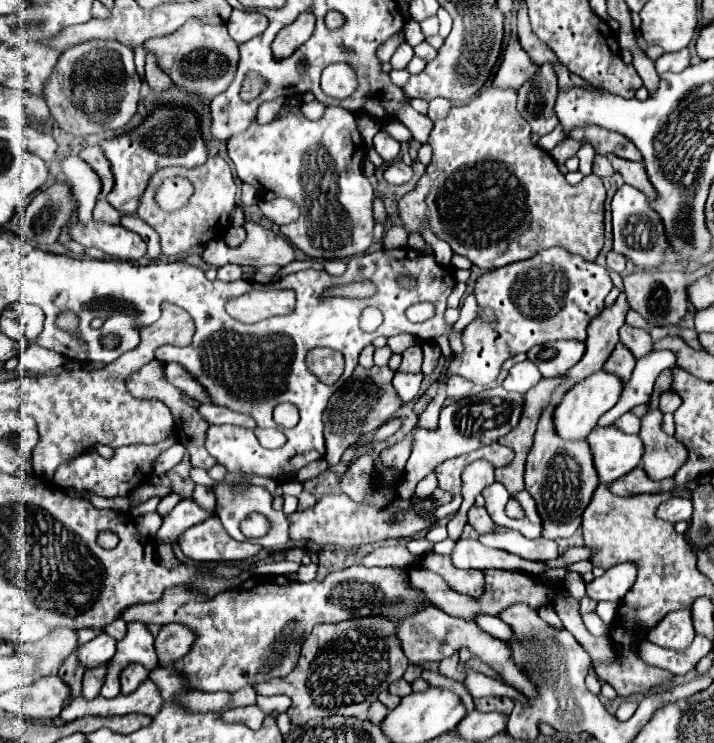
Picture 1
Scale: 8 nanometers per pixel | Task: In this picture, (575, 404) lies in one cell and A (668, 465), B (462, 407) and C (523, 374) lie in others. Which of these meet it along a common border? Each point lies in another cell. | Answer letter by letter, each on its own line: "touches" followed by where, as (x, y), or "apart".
A: apart
B: apart
C: apart

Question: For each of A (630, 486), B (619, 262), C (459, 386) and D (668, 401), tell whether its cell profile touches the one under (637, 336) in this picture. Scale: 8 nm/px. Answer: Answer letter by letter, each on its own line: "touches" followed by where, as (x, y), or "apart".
A: apart
B: apart
C: apart
D: apart

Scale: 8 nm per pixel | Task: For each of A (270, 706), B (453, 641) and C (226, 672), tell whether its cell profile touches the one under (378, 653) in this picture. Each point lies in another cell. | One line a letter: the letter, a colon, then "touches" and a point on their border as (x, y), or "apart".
A: touches (279, 694)
B: touches (400, 643)
C: touches (311, 631)

